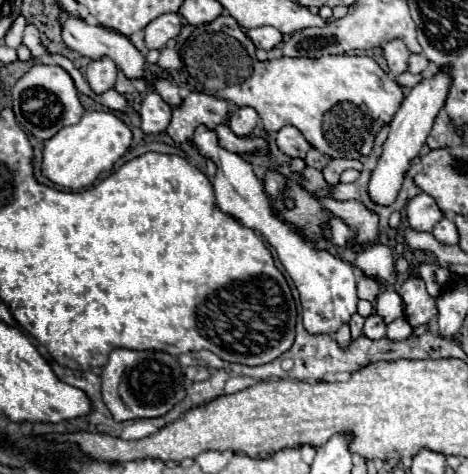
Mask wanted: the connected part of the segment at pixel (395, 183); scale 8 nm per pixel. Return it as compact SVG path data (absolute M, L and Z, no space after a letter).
M440 68L434 76L422 78L410 90L410 94L402 100L400 110L394 114L394 118L390 122L390 134L388 134L388 140L384 144L382 156L380 156L376 168L372 170L368 192L370 192L370 198L374 198L374 202L390 204L398 196L398 190L400 190L402 180L404 180L404 172L410 168L412 158L418 156L418 152L424 146L426 136L428 136L428 132L430 132L432 124L434 124L434 118L438 116L440 108L446 102L446 96L450 92L450 82L452 82L450 70L448 68Z

